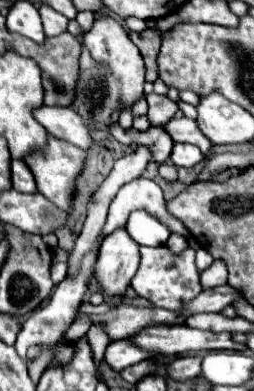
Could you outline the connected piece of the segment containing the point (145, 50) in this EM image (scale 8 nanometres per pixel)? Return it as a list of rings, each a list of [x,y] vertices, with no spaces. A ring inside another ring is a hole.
[[[144,30],[144,32],[130,32],[130,38],[136,42],[144,64],[146,64],[146,80],[154,82],[158,76],[156,58],[160,52],[160,32],[158,30]]]

